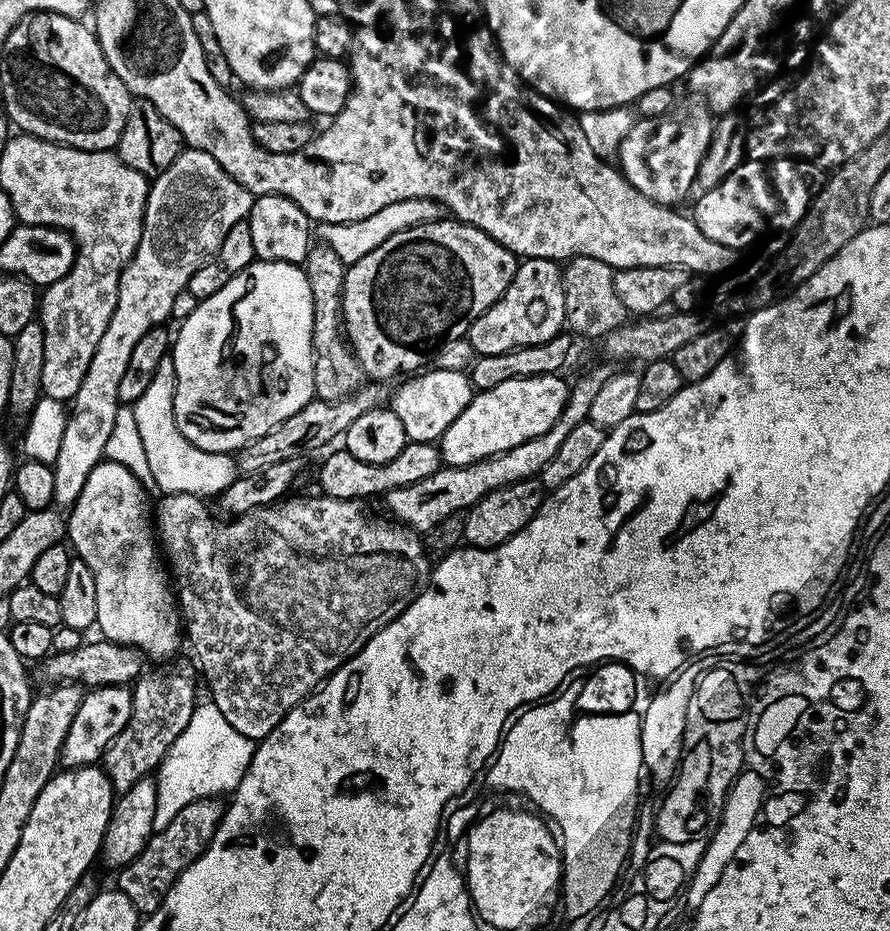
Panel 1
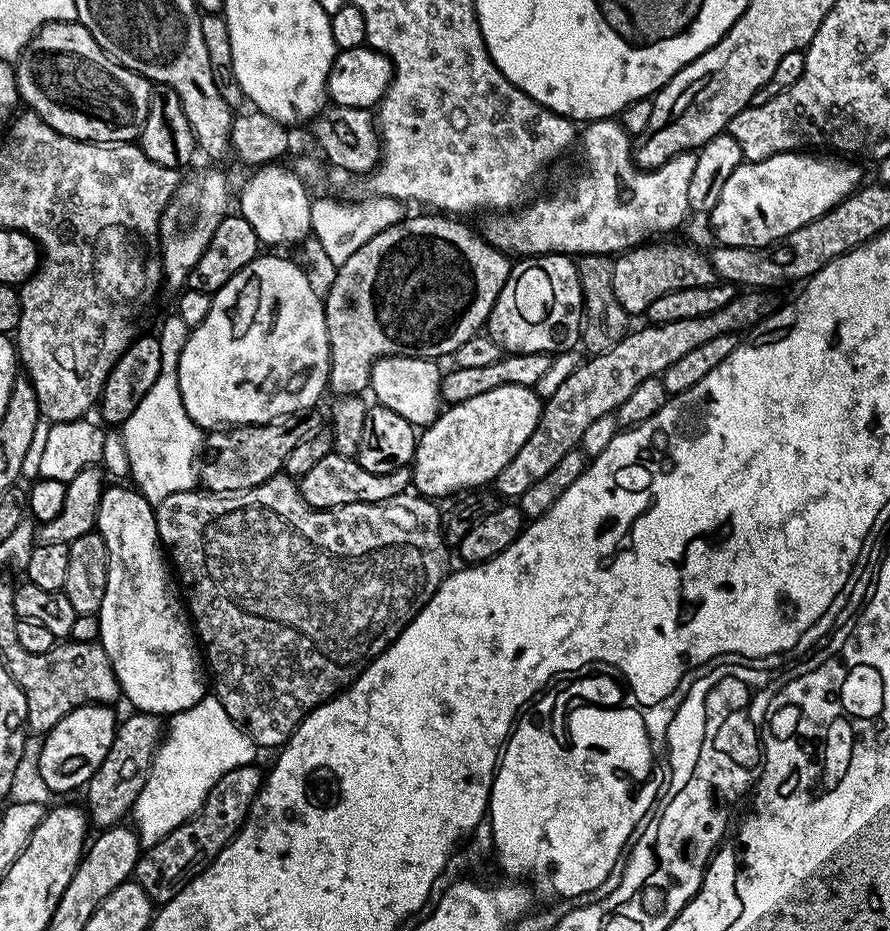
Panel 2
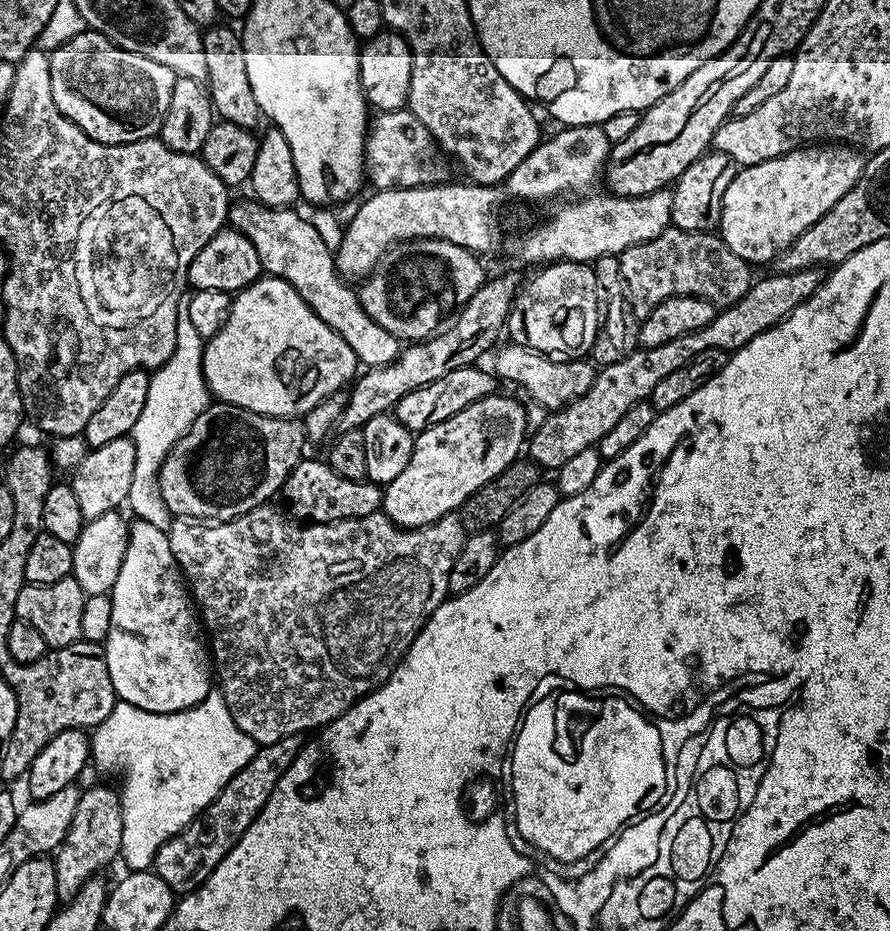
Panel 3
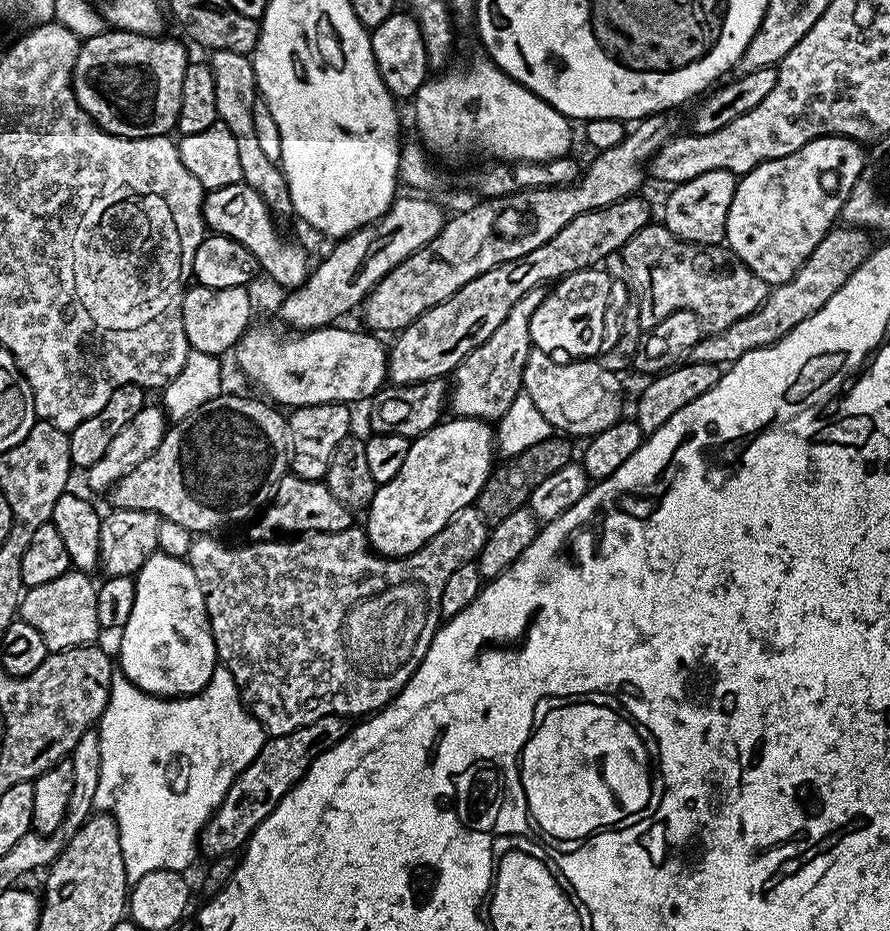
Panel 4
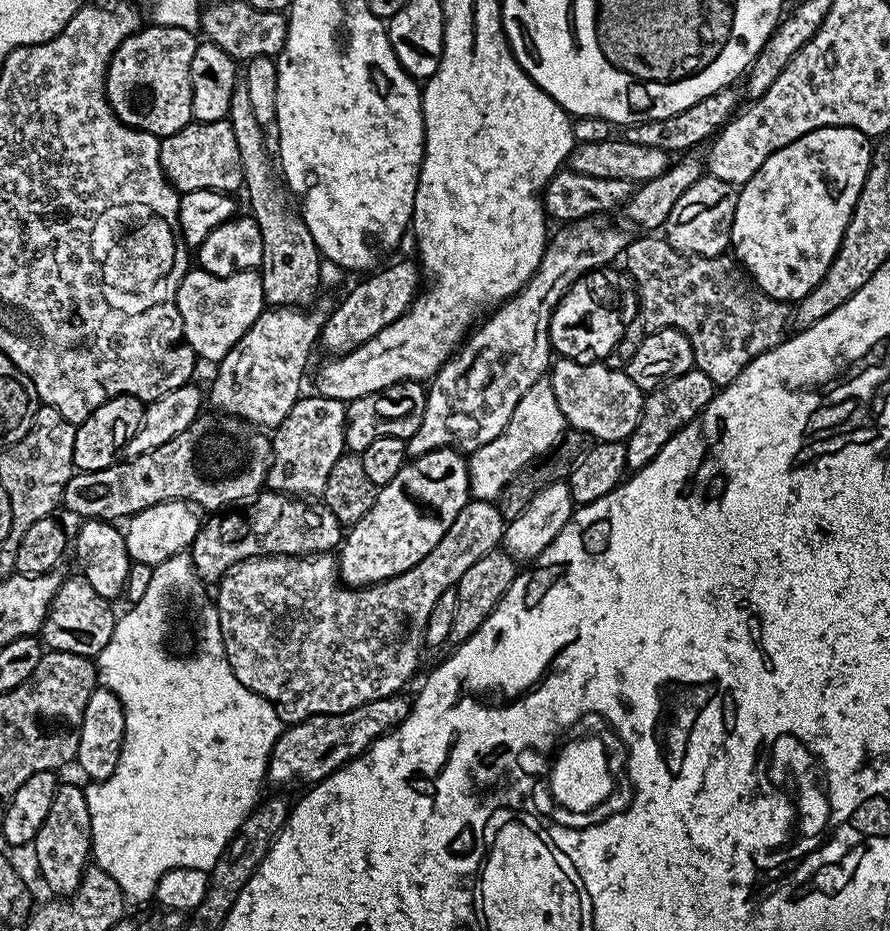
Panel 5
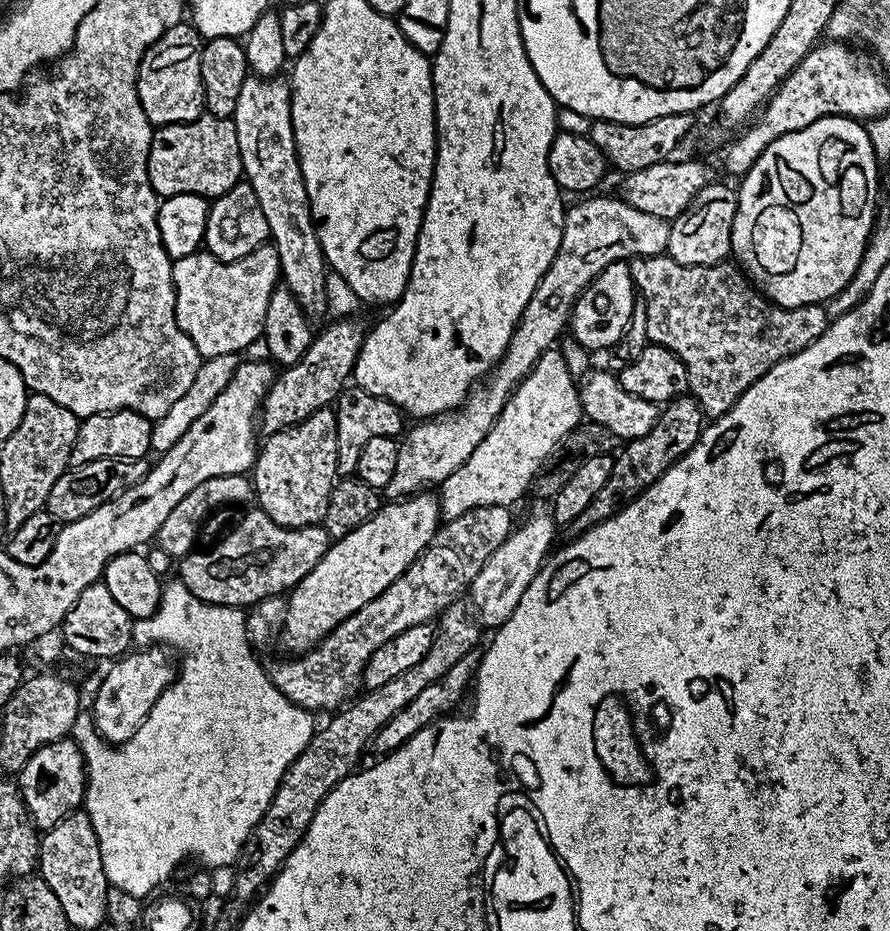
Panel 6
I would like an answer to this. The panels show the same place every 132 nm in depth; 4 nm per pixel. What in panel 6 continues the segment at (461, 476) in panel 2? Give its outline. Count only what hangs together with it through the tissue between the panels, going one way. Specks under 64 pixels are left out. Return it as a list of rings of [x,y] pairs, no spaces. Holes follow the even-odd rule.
[[[425,490],[403,500],[385,503],[370,519],[362,522],[358,530],[350,530],[350,534],[346,534],[341,540],[329,543],[326,554],[322,554],[322,562],[318,562],[318,566],[314,566],[314,570],[310,570],[310,574],[306,574],[306,578],[302,578],[302,582],[298,582],[287,593],[286,611],[279,625],[281,646],[292,652],[291,654],[303,654],[316,647],[343,620],[350,618],[350,614],[362,610],[366,602],[383,594],[428,547],[441,523],[440,501],[431,491]]]

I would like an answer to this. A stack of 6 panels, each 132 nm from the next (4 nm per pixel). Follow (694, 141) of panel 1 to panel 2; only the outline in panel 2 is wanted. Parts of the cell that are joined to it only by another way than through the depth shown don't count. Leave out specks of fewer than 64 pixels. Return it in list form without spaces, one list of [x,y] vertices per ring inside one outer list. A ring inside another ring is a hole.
[[[616,118],[585,123],[578,136],[578,148],[579,144],[584,151],[584,173],[573,184],[562,185],[552,200],[536,200],[533,204],[525,203],[519,210],[489,215],[492,217],[482,227],[482,235],[489,244],[505,254],[517,252],[515,255],[520,258],[546,256],[550,252],[619,254],[659,237],[656,236],[659,232],[672,232],[684,219],[689,219],[690,178],[694,178],[695,151],[678,154],[657,168],[640,168],[632,161],[633,141]]]

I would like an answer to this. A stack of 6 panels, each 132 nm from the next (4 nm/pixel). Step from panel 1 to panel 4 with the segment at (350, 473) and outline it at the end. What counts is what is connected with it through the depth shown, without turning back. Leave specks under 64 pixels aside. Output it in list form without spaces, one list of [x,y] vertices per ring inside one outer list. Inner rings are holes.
[[[286,474],[276,484],[270,503],[259,513],[256,525],[252,528],[251,539],[275,540],[281,534],[307,534],[310,532],[341,532],[353,527],[353,509],[342,506],[334,494],[330,494],[323,480],[307,480],[301,476]]]

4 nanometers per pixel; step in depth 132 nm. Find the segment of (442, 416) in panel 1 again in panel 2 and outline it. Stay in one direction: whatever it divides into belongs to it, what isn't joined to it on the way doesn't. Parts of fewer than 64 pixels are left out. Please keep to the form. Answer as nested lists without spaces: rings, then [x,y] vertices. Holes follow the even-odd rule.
[[[383,356],[372,367],[371,395],[376,395],[375,403],[379,407],[402,414],[402,418],[413,426],[433,424],[442,411],[440,366],[435,360],[423,360],[417,356]]]

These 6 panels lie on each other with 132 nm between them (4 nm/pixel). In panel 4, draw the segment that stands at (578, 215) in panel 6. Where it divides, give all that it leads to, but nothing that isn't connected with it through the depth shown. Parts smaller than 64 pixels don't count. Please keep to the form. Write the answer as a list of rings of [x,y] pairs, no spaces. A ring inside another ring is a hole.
[[[543,287],[530,290],[518,302],[514,302],[510,314],[506,314],[502,326],[482,342],[456,367],[450,376],[450,408],[457,417],[469,420],[498,422],[510,404],[524,387],[524,367],[526,358],[534,351],[530,338],[530,318],[534,318],[534,310],[542,306],[546,295]],[[452,380],[452,384],[451,384]]]

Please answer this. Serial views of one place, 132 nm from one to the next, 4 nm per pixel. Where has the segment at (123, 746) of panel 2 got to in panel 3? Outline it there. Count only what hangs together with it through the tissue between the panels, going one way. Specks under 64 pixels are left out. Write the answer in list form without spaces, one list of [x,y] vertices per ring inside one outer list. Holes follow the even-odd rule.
[[[96,784],[88,789],[85,787],[80,793],[74,822],[70,822],[66,838],[54,853],[57,897],[64,902],[71,900],[90,877],[103,873],[103,868],[120,856],[121,846],[122,802],[119,791],[115,787],[107,788],[104,784]]]

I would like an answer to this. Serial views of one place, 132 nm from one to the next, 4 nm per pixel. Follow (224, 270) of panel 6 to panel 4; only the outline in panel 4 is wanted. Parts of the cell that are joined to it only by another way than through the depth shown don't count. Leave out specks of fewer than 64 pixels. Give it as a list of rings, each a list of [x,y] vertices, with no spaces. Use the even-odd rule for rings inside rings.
[[[192,286],[185,291],[182,310],[182,326],[186,330],[188,347],[194,352],[205,352],[211,356],[231,353],[240,343],[240,337],[248,331],[252,320],[252,300],[248,297],[249,289],[227,288],[214,290]]]

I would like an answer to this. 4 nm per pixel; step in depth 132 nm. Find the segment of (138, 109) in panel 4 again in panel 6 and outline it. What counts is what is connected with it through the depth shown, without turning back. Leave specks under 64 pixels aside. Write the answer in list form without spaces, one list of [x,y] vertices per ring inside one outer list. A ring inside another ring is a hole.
[[[181,22],[146,50],[138,70],[138,98],[153,126],[185,124],[205,115],[202,86],[202,37],[191,23]]]

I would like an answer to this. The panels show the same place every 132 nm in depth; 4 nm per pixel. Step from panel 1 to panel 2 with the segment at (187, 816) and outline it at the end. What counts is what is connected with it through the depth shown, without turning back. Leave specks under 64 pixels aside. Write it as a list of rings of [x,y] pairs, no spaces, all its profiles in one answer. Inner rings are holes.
[[[251,763],[230,770],[230,774],[213,786],[200,811],[191,820],[170,830],[170,834],[166,834],[166,838],[159,840],[154,847],[141,851],[140,859],[136,861],[134,883],[146,890],[153,905],[163,906],[170,902],[195,876],[205,872],[221,850],[236,837],[264,784],[265,773],[259,772],[256,767],[255,763]]]

